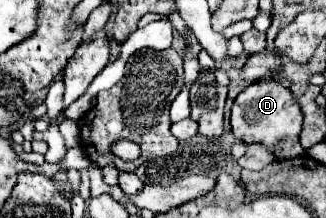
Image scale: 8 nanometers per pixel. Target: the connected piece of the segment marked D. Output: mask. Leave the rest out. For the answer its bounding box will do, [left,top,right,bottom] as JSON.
[231,80,305,160]

